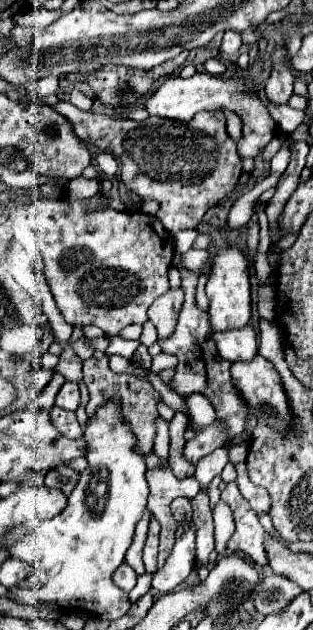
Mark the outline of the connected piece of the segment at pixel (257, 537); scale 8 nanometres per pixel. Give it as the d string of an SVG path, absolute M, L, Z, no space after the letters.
M229 482L225 486L225 490L221 492L221 500L229 504L229 508L233 510L233 518L235 518L235 532L227 548L231 552L245 554L251 562L259 566L265 566L267 564L265 546L263 546L265 530L261 528L259 518L253 512L253 508L249 508L249 502L239 494L235 482Z

